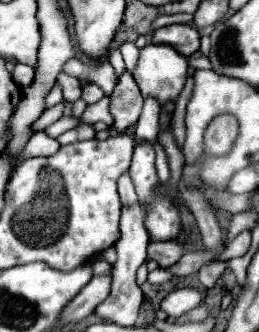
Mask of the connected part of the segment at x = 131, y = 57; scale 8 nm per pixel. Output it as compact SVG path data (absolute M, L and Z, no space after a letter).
M124 42L124 44L118 46L118 50L120 50L122 56L124 56L126 68L132 72L134 66L136 66L136 62L138 62L138 48L134 46L134 42Z

